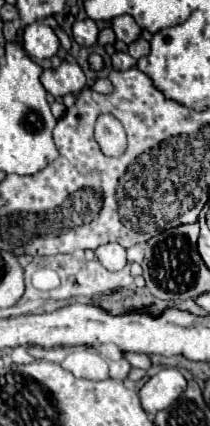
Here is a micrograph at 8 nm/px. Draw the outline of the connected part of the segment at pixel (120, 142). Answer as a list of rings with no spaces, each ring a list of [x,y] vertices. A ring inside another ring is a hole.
[[[100,114],[96,120],[96,142],[106,156],[120,156],[126,150],[124,126],[112,114]]]

